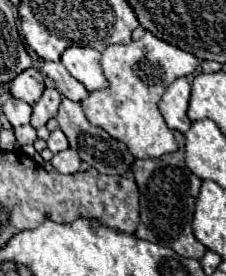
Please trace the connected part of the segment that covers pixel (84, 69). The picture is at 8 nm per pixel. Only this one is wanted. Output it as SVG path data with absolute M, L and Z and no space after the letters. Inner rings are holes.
M71 46L61 54L61 62L67 72L79 80L87 90L101 90L107 86L103 70L99 66L101 52L89 46Z

